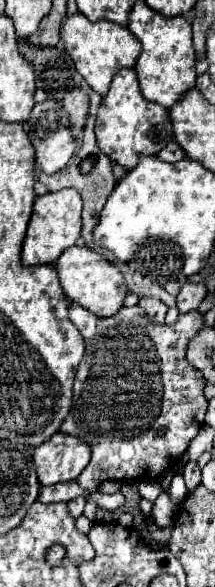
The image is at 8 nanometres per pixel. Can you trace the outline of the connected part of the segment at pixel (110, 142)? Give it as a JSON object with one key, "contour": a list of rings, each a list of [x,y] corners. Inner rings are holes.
{"contour":[[[118,69],[112,79],[110,91],[102,97],[96,115],[96,139],[102,153],[106,153],[110,161],[120,163],[126,169],[136,167],[138,155],[156,155],[172,139],[168,109],[142,97],[134,69]]]}

